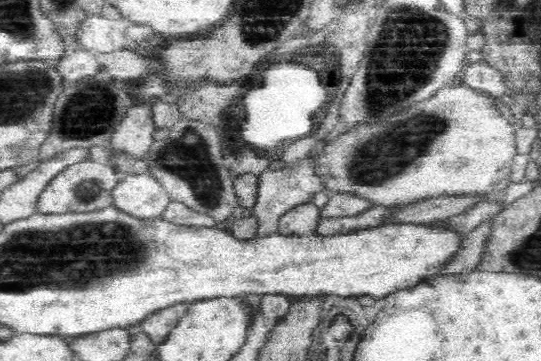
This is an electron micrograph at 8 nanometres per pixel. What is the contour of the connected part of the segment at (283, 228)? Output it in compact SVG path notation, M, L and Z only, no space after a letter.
M311 201L288 209L278 220L277 233L288 236L316 234L320 222L320 208Z

